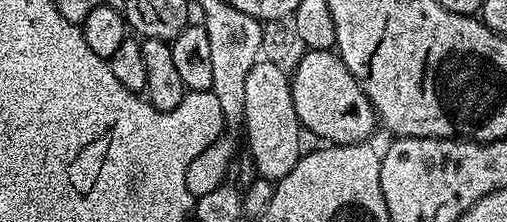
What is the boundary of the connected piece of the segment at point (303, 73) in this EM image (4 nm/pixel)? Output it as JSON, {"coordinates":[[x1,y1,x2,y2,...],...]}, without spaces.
{"coordinates":[[306,51,292,69,291,83,298,122,306,133,314,132,321,139,318,141,363,144,373,131,378,131,377,112,336,51]]}

